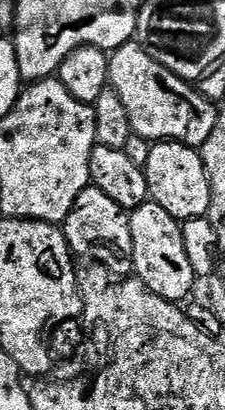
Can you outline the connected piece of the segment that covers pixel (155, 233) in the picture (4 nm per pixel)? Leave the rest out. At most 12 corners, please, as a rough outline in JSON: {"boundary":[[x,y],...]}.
{"boundary":[[153,202],[130,214],[133,271],[179,303],[197,283],[181,223]]}

